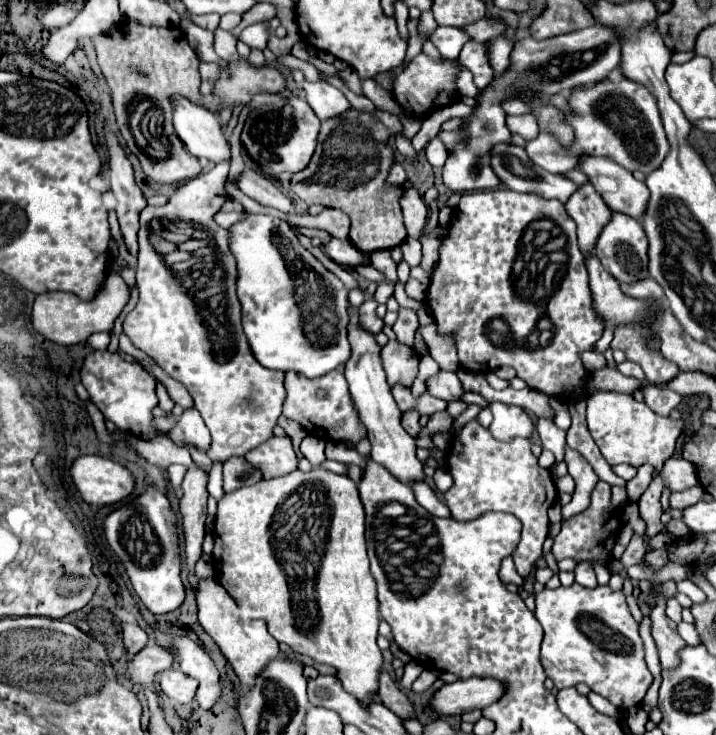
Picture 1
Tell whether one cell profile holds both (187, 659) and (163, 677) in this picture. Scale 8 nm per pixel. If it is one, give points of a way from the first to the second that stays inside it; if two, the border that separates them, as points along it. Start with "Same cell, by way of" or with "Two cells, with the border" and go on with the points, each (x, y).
Two cells, with the border (176, 666), (182, 672), (197, 680), (194, 704)

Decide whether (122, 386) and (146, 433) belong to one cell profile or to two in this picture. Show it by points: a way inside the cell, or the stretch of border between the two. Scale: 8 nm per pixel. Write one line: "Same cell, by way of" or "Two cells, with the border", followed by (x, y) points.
Same cell, by way of (124, 385)

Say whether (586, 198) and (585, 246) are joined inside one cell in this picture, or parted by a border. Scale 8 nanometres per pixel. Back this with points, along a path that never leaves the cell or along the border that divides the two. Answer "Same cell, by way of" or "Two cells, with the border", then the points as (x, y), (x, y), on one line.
Same cell, by way of (592, 222)

